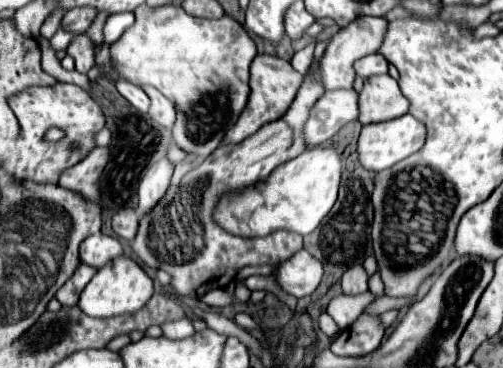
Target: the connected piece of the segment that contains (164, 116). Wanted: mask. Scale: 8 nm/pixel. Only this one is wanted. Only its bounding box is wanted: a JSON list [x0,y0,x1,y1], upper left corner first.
[143,87,175,127]

